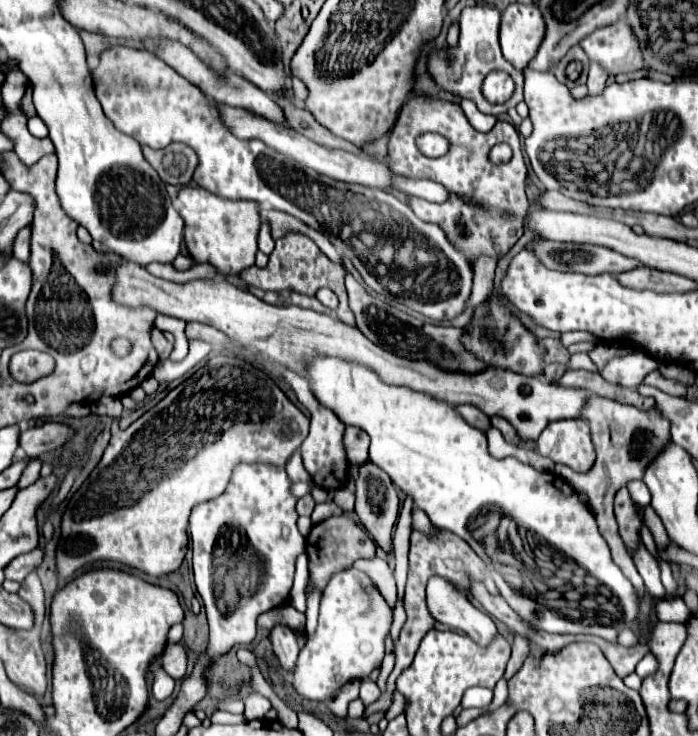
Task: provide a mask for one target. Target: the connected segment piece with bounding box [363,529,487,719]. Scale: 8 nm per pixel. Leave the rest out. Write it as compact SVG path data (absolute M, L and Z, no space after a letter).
M413 529L410 535L410 549L409 549L409 577L405 585L405 611L407 611L407 621L405 621L405 627L401 629L401 635L399 635L399 641L397 641L397 663L395 663L395 669L393 673L389 675L387 679L387 689L379 695L379 699L373 703L373 705L367 705L365 713L363 713L363 719L367 719L369 715L377 713L377 711L389 711L391 705L393 705L393 693L395 693L395 681L397 677L413 663L413 655L421 643L421 639L425 637L425 633L429 629L433 629L435 625L435 619L433 615L429 613L427 609L427 603L425 603L425 587L427 587L427 581L429 577L433 575L439 575L443 579L447 579L457 591L465 593L467 597L473 597L471 593L471 585L473 581L483 581L483 575L485 575L485 563L481 561L481 557L457 535L449 533L444 529L439 529L433 536L428 536L418 530Z

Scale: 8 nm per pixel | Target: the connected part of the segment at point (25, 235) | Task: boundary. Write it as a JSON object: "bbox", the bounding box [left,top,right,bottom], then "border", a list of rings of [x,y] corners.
{"bbox":[13,227,29,261],"border":[[[23,227],[13,243],[13,257],[17,257],[19,261],[29,261],[29,227]]]}

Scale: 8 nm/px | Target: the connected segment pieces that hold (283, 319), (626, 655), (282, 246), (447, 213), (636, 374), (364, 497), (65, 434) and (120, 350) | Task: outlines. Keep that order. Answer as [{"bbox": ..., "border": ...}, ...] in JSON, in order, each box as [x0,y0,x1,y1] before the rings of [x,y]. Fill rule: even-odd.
[{"bbox":[111,259,591,443],"border":[[[125,259],[113,265],[113,277],[115,283],[111,289],[111,297],[115,303],[121,303],[123,307],[149,307],[161,315],[169,315],[175,319],[207,323],[223,331],[231,341],[243,347],[253,345],[255,349],[267,353],[271,359],[283,363],[295,373],[301,373],[305,361],[315,355],[343,357],[349,361],[363,363],[373,371],[377,371],[385,383],[411,387],[449,405],[469,403],[479,407],[489,417],[499,415],[507,419],[515,427],[515,433],[521,443],[537,441],[541,431],[551,421],[581,417],[583,407],[591,397],[587,389],[567,389],[555,383],[547,383],[545,379],[539,377],[517,375],[509,369],[487,369],[477,375],[463,375],[463,373],[445,373],[427,361],[425,363],[407,361],[383,351],[381,347],[371,343],[359,329],[349,327],[335,317],[321,315],[295,305],[275,307],[257,299],[247,289],[239,289],[227,281],[171,283],[151,275],[145,267]]]},{"bbox":[601,643,649,679],"border":[[[601,643],[601,649],[607,657],[607,661],[611,663],[613,671],[623,679],[627,675],[631,675],[635,671],[635,665],[649,653],[649,647],[645,643],[639,643],[635,647],[613,647],[607,643]]]},{"bbox":[241,233,345,305],"border":[[[287,233],[281,239],[275,241],[275,249],[269,255],[269,265],[265,269],[259,267],[249,267],[245,271],[241,271],[241,277],[259,289],[265,291],[295,291],[295,293],[303,293],[313,297],[321,287],[329,287],[331,291],[337,293],[339,297],[339,305],[345,305],[345,285],[343,285],[343,269],[335,263],[331,263],[327,259],[325,253],[321,253],[321,249],[315,245],[313,239],[309,239],[307,235],[301,233]]]},{"bbox":[389,97,529,263],"border":[[[413,97],[405,103],[397,125],[393,129],[391,141],[389,141],[389,167],[391,171],[411,177],[411,179],[431,179],[437,181],[453,193],[451,199],[443,205],[429,203],[425,199],[409,197],[409,205],[415,211],[415,215],[423,221],[437,223],[449,237],[449,241],[467,255],[467,259],[473,263],[479,255],[491,255],[491,257],[503,257],[523,235],[523,217],[529,209],[529,199],[525,195],[525,179],[527,169],[523,161],[523,151],[519,143],[517,129],[507,121],[497,121],[497,125],[489,133],[475,131],[467,117],[463,115],[459,105],[443,103],[443,101],[429,101],[421,97]],[[423,133],[439,133],[449,139],[451,149],[445,157],[429,159],[425,157],[417,145],[415,139]],[[495,143],[507,143],[513,149],[513,157],[505,165],[491,165],[487,159],[489,149]],[[461,197],[473,197],[479,203],[485,205],[485,209],[473,209],[467,207]],[[505,211],[513,211],[513,219],[505,219]]]},{"bbox":[601,351,659,389],"border":[[[633,351],[633,353],[609,359],[601,369],[601,377],[611,383],[635,389],[643,381],[643,377],[657,367],[659,367],[659,361],[655,357],[645,355],[641,351]]]},{"bbox":[355,461,399,553],"border":[[[371,461],[359,465],[359,477],[355,481],[355,487],[357,487],[357,491],[355,491],[355,513],[359,515],[361,523],[365,525],[365,529],[373,537],[373,541],[379,543],[379,547],[383,551],[391,553],[391,529],[397,523],[397,515],[399,515],[397,489],[393,487],[389,475],[385,471],[381,471],[381,467],[373,465]]]},{"bbox":[19,423,73,457],"border":[[[45,423],[41,427],[31,427],[27,431],[21,433],[19,437],[19,447],[23,449],[23,453],[27,457],[39,457],[45,451],[53,451],[57,447],[61,447],[69,437],[73,435],[73,431],[65,425],[59,423]]]},{"bbox":[111,337,133,357],"border":[[[117,337],[117,339],[113,339],[111,349],[113,349],[113,353],[115,353],[117,357],[123,357],[123,355],[129,355],[129,353],[131,353],[133,343],[131,343],[129,339],[125,339],[125,337]]]}]

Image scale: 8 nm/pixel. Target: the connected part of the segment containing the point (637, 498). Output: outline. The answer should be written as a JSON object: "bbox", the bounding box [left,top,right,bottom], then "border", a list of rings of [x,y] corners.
{"bbox":[627,481,651,505],"border":[[[631,481],[631,483],[627,483],[627,489],[629,489],[629,493],[631,493],[631,497],[633,497],[633,501],[637,503],[637,505],[649,505],[649,501],[651,501],[651,493],[649,493],[649,489],[645,487],[645,483],[643,481]]]}

